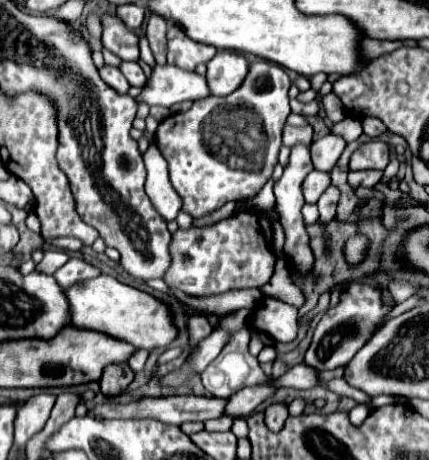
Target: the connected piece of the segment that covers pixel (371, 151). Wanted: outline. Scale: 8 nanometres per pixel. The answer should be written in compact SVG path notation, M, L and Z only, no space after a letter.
M371 139L367 143L363 143L349 161L349 169L351 171L359 171L359 169L385 169L389 163L389 147L379 141L379 139Z

